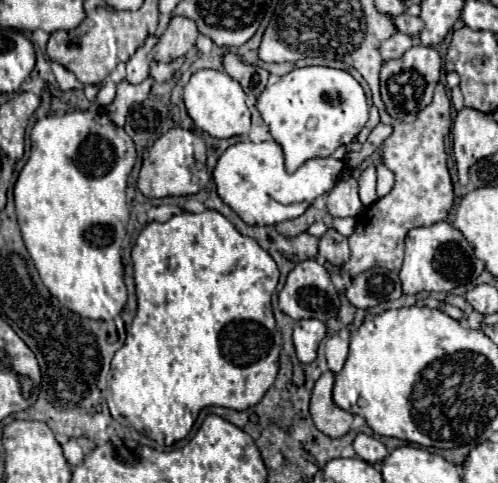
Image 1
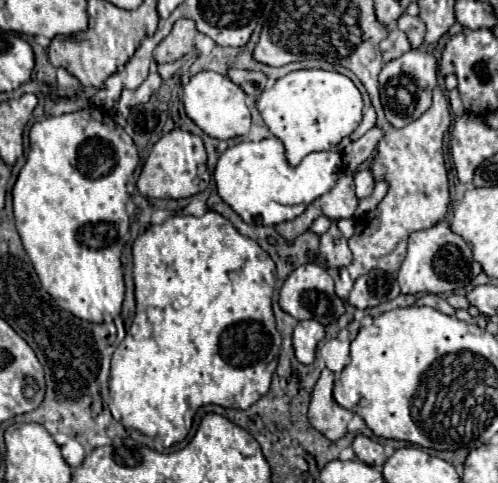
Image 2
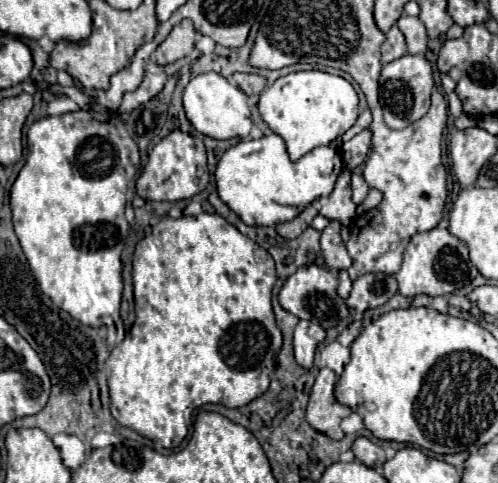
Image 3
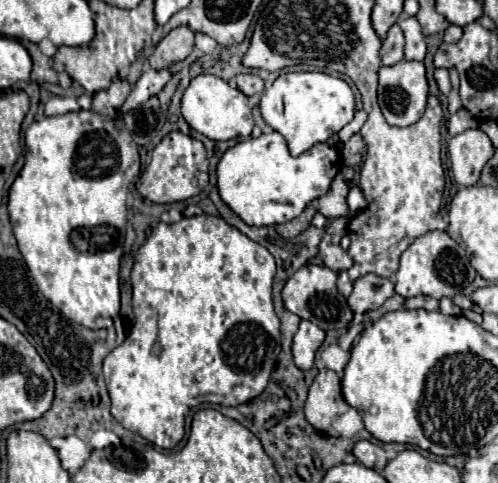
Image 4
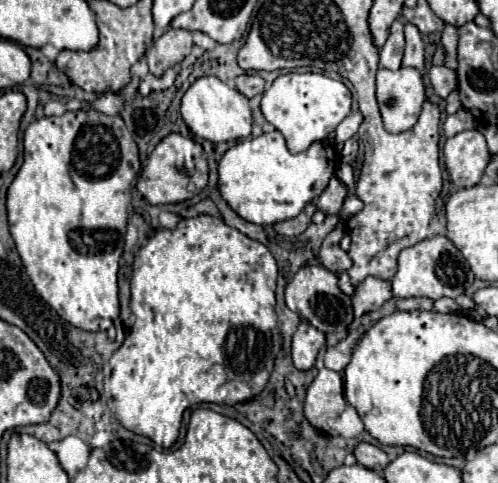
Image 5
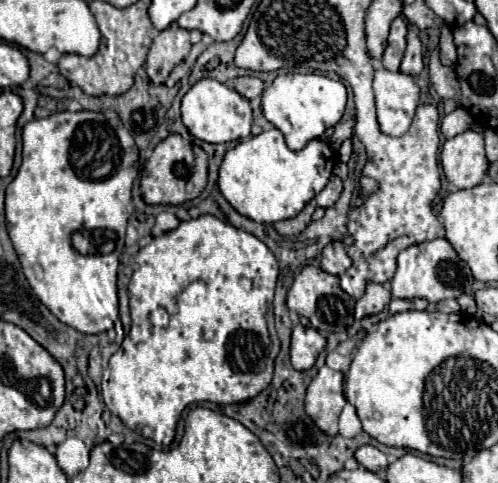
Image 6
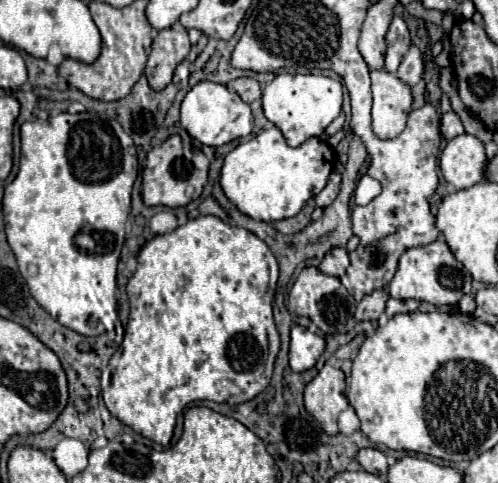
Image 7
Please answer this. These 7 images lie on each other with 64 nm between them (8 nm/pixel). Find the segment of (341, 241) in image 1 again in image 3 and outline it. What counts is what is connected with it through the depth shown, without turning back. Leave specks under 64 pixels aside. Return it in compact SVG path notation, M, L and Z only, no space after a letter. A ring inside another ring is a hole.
M330 220L328 228L322 232L322 238L320 238L322 256L330 270L344 270L352 266L352 258L340 238L340 230L342 230L342 224L338 220Z

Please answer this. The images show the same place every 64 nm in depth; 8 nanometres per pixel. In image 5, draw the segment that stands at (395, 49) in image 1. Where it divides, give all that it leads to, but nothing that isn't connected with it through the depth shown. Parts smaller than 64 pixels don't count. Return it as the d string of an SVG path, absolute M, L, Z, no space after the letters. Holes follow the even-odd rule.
M396 20L392 24L390 36L388 36L384 48L380 50L380 66L388 68L388 70L400 68L402 54L404 54L404 24L400 20Z

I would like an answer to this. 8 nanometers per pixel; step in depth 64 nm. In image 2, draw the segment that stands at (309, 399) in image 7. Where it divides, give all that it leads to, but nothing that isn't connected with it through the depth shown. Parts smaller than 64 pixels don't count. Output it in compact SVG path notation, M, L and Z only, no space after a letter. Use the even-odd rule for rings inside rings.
M324 368L312 390L308 420L326 438L340 440L346 434L346 424L352 418L352 412L336 404L332 396L332 386L334 386L334 372Z

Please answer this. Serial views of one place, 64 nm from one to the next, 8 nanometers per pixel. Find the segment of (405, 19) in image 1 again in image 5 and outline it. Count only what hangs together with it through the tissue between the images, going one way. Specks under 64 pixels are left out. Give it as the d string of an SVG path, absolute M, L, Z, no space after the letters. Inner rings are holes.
M404 24L404 32L406 32L406 50L404 50L404 58L402 58L402 66L410 66L410 68L424 68L424 42L420 38L420 32L416 26L412 24Z

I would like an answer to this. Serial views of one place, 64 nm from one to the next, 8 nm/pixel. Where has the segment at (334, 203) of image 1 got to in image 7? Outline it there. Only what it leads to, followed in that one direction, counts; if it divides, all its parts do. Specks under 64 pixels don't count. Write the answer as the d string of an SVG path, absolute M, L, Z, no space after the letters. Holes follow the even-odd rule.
M332 172L330 178L328 178L326 188L314 198L316 200L316 206L326 208L328 204L332 204L336 200L336 196L338 196L338 190L340 190L340 174L338 172Z

